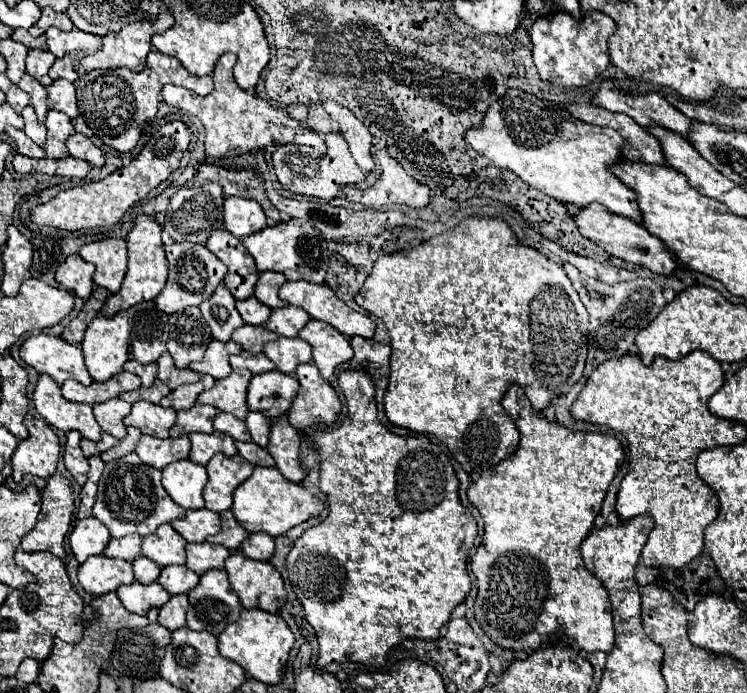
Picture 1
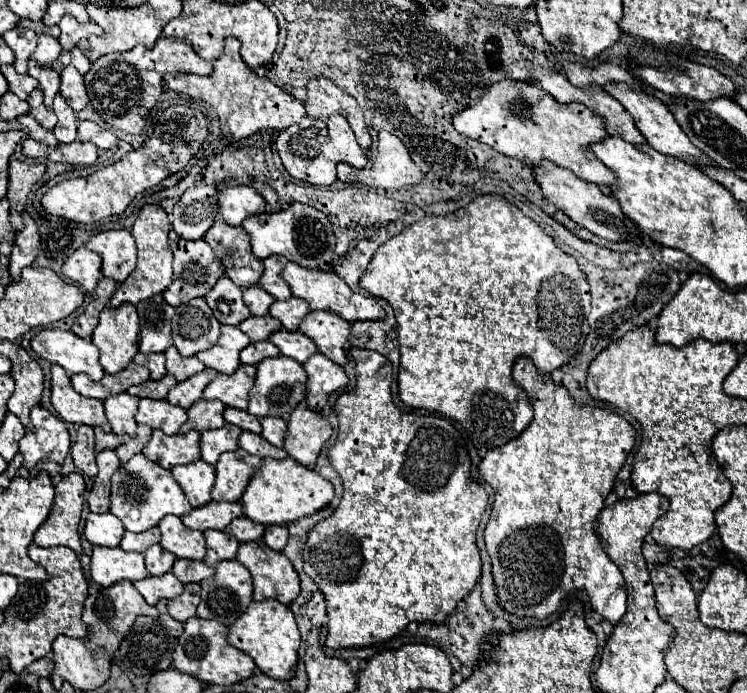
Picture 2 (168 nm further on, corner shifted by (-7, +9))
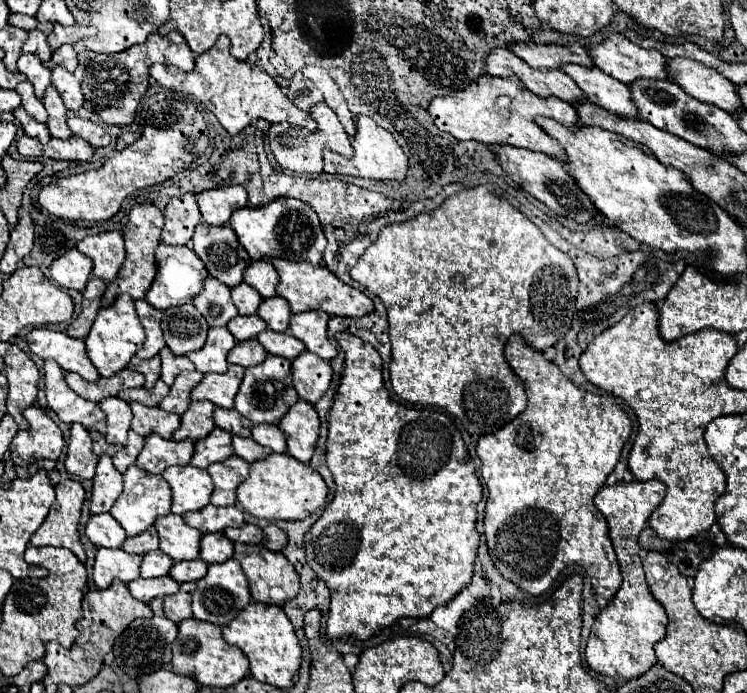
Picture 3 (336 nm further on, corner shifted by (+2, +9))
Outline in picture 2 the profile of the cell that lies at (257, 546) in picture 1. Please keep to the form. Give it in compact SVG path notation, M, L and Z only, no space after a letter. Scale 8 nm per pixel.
M268 525L266 531L264 531L262 541L274 551L282 551L286 541L288 541L288 531L286 531L284 525Z

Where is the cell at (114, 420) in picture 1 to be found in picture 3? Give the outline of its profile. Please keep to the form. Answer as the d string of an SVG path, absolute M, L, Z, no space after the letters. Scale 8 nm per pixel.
M109 397L99 403L99 407L107 415L107 435L109 443L127 443L127 431L131 425L131 407L127 401L119 397Z

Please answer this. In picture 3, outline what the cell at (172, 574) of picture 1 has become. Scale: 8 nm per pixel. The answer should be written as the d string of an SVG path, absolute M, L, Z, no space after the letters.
M195 559L195 561L179 561L173 563L169 575L177 581L177 583L185 583L185 581L199 581L203 579L207 573L207 563L203 559Z

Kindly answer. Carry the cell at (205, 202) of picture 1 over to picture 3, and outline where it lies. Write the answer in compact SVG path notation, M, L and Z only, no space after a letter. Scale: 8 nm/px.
M185 193L181 197L173 197L165 207L165 227L161 241L169 245L187 245L199 221L201 213L197 211L195 195Z

